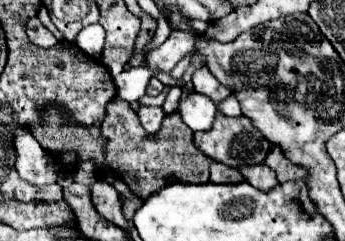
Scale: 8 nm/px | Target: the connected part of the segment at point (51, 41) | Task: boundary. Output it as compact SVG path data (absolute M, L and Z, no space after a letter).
M31 18L27 22L27 36L33 44L37 44L41 48L51 48L57 44L57 38L37 18Z

